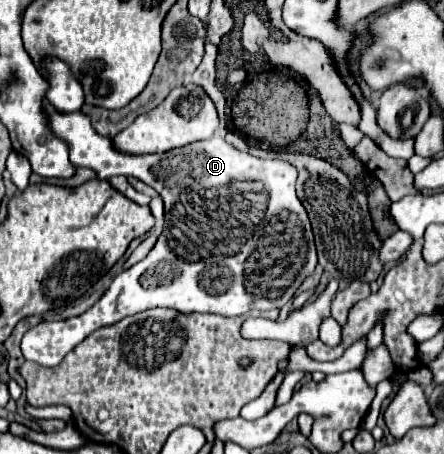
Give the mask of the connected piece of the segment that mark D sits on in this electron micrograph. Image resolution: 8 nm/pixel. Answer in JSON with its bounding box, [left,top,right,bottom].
[21,100,317,366]

